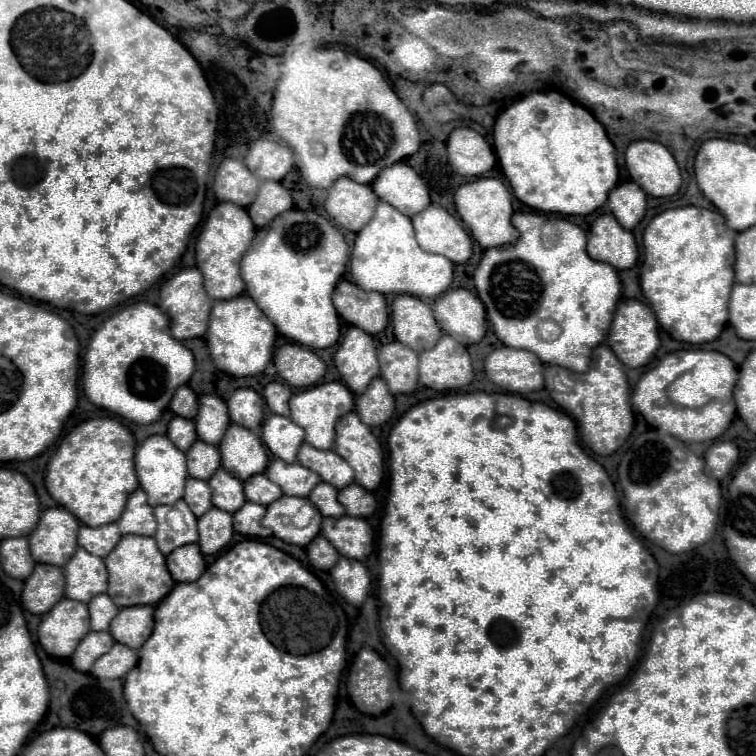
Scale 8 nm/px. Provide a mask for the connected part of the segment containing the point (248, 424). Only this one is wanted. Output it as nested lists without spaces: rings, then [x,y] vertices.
[[[237,388],[227,400],[229,418],[249,430],[257,430],[263,422],[263,398],[251,388]]]

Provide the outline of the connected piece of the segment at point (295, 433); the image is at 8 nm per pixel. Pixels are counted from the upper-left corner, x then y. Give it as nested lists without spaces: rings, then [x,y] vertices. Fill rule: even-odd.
[[[271,414],[263,422],[261,438],[273,456],[277,456],[285,462],[295,462],[297,450],[305,440],[305,432],[301,430],[301,426],[297,426],[289,418]]]

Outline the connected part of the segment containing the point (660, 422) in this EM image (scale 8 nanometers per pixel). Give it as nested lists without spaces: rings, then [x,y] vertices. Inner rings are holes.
[[[671,352],[639,378],[631,404],[651,426],[661,428],[687,444],[709,442],[721,436],[735,416],[733,386],[738,378],[735,364],[719,352]]]

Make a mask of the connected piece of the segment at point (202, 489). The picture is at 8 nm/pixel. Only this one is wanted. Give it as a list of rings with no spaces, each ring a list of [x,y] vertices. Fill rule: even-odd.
[[[187,478],[183,500],[187,502],[187,506],[191,508],[193,514],[199,514],[199,516],[205,514],[211,508],[211,490],[209,490],[209,484],[205,480]]]

